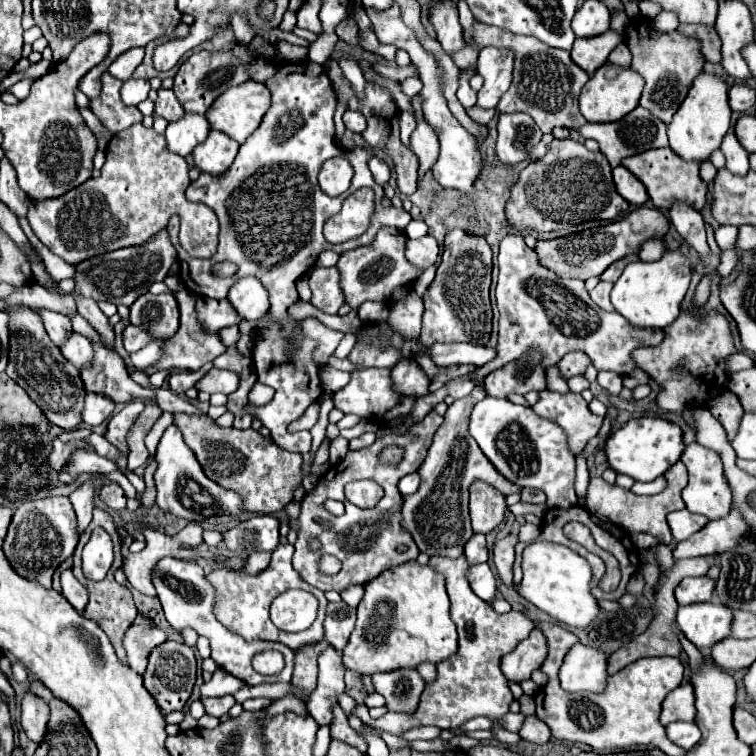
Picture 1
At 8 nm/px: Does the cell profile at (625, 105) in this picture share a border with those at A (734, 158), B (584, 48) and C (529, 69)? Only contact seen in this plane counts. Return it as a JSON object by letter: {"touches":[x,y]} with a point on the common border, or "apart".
{"A":"apart","B":{"touches":[598,67]},"C":{"touches":[577,101]}}

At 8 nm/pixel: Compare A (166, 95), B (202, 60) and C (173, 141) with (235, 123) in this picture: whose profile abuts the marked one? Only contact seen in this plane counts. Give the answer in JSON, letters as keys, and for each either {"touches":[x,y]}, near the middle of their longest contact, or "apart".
{"A":"apart","B":{"touches":[224,91]},"C":{"touches":[207,121]}}

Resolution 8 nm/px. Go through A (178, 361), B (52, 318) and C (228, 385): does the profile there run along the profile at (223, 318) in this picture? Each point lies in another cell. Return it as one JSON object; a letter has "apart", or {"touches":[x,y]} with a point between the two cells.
{"A":{"touches":[199,320]},"B":"apart","C":"apart"}

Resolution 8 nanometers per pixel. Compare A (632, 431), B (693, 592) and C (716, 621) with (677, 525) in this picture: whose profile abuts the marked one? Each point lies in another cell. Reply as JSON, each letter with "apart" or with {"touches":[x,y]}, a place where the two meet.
{"A":"apart","B":"apart","C":"apart"}

